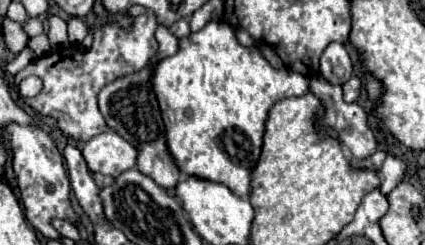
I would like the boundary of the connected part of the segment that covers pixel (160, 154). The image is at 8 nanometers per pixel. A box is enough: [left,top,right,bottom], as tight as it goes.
[99,26,179,188]

